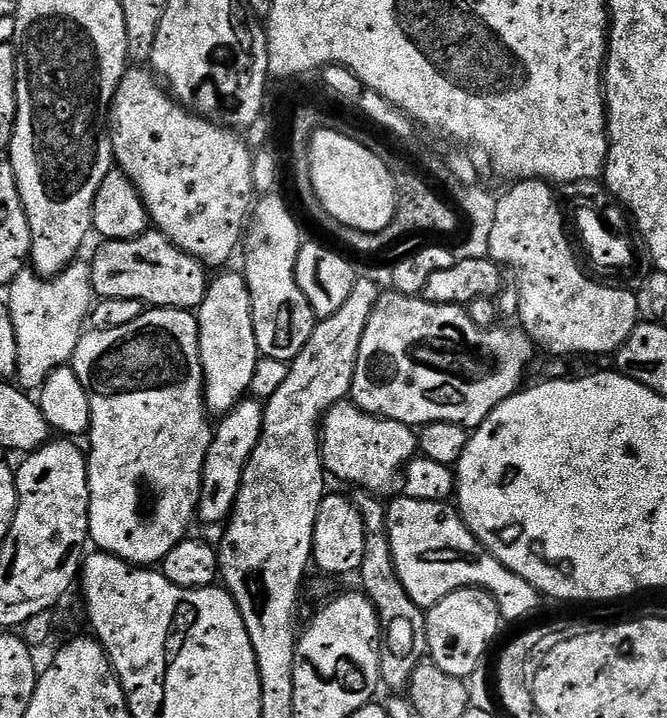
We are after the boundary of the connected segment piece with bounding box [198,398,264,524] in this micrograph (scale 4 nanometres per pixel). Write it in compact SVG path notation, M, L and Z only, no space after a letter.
M245 398L219 423L215 425L212 433L212 445L204 463L204 481L200 484L198 516L208 524L216 524L219 520L227 521L232 515L242 474L246 470L254 446L258 446L258 438L264 429L264 404L256 398Z

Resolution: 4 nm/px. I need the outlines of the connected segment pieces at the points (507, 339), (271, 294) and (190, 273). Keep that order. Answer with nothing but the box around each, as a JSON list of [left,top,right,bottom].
[[351,290,534,430],[242,194,318,362],[90,230,210,309]]

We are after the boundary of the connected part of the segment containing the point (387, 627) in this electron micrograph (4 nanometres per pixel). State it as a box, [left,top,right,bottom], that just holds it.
[354,490,428,693]

